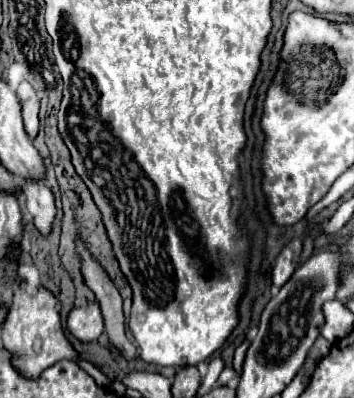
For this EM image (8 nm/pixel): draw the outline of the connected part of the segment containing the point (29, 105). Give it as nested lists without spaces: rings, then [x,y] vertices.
[[[22,82],[16,90],[20,104],[22,104],[22,116],[24,116],[24,130],[30,136],[30,140],[36,138],[38,134],[38,108],[40,108],[40,100],[34,92],[34,88],[28,82]]]

